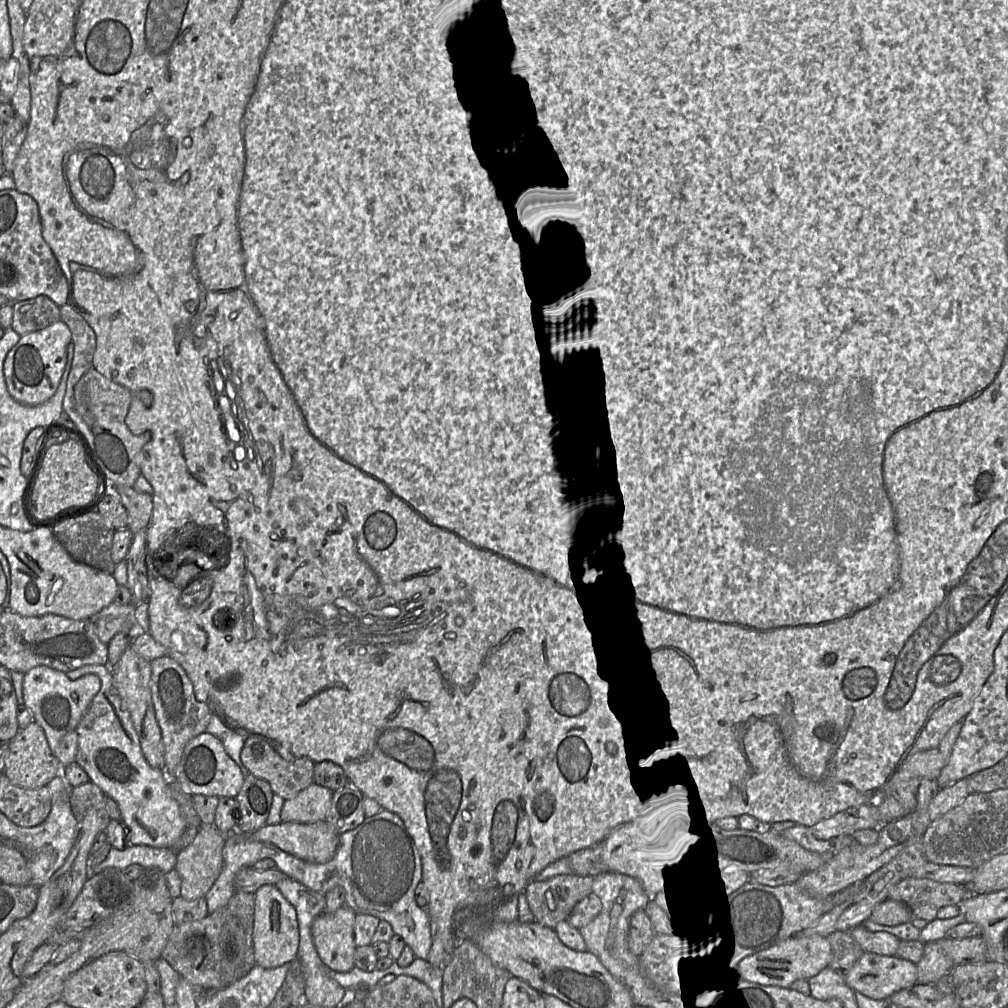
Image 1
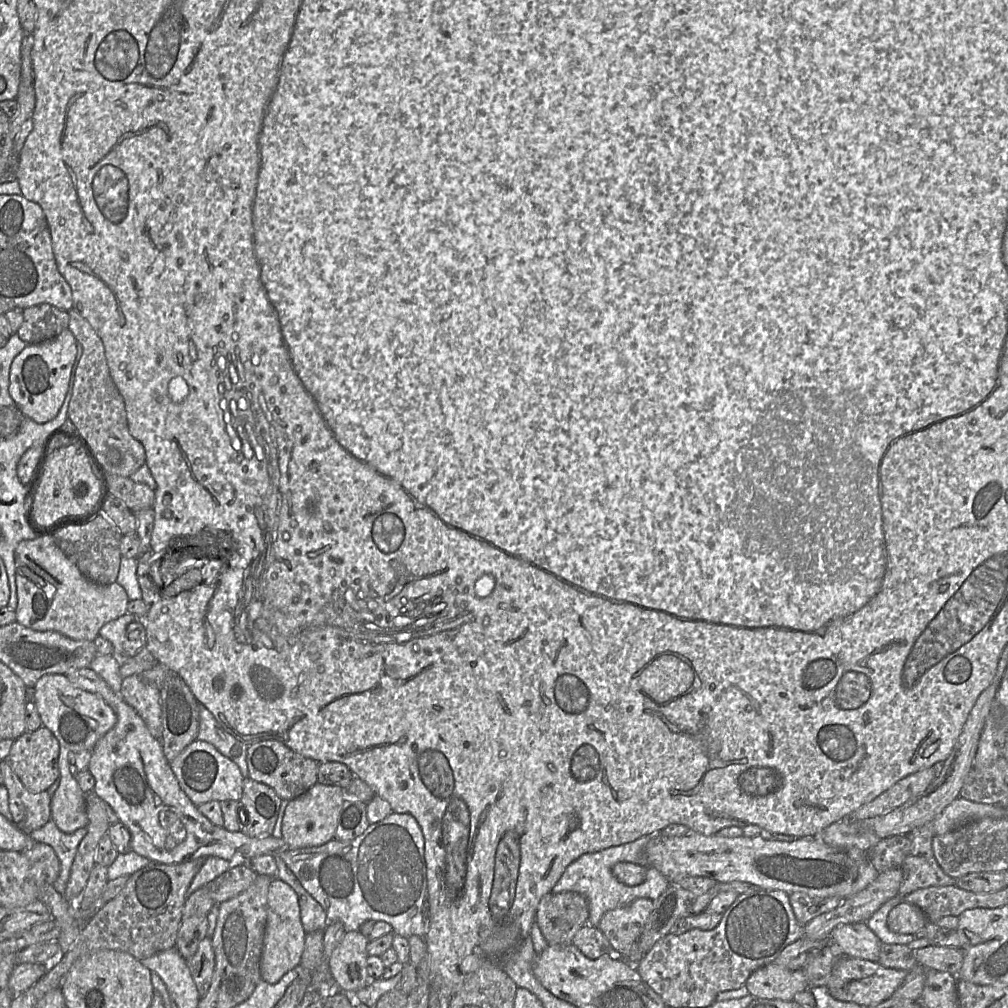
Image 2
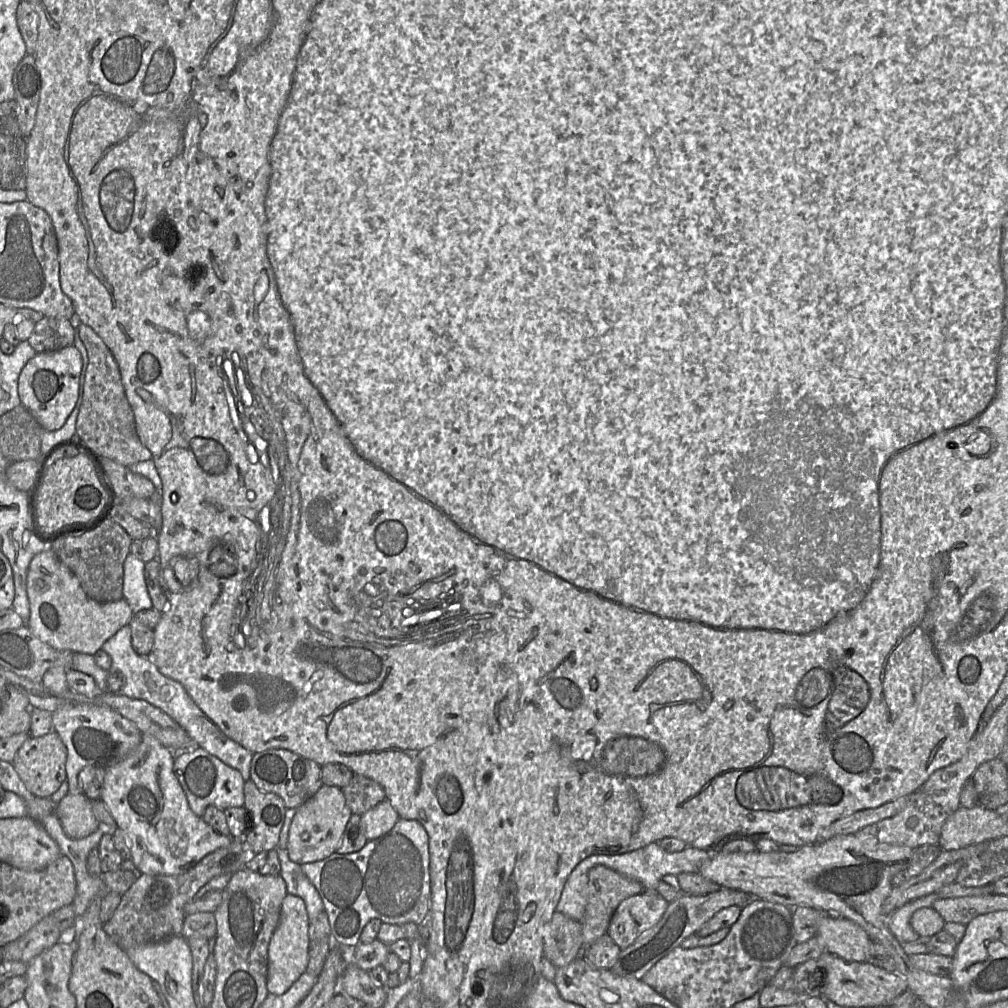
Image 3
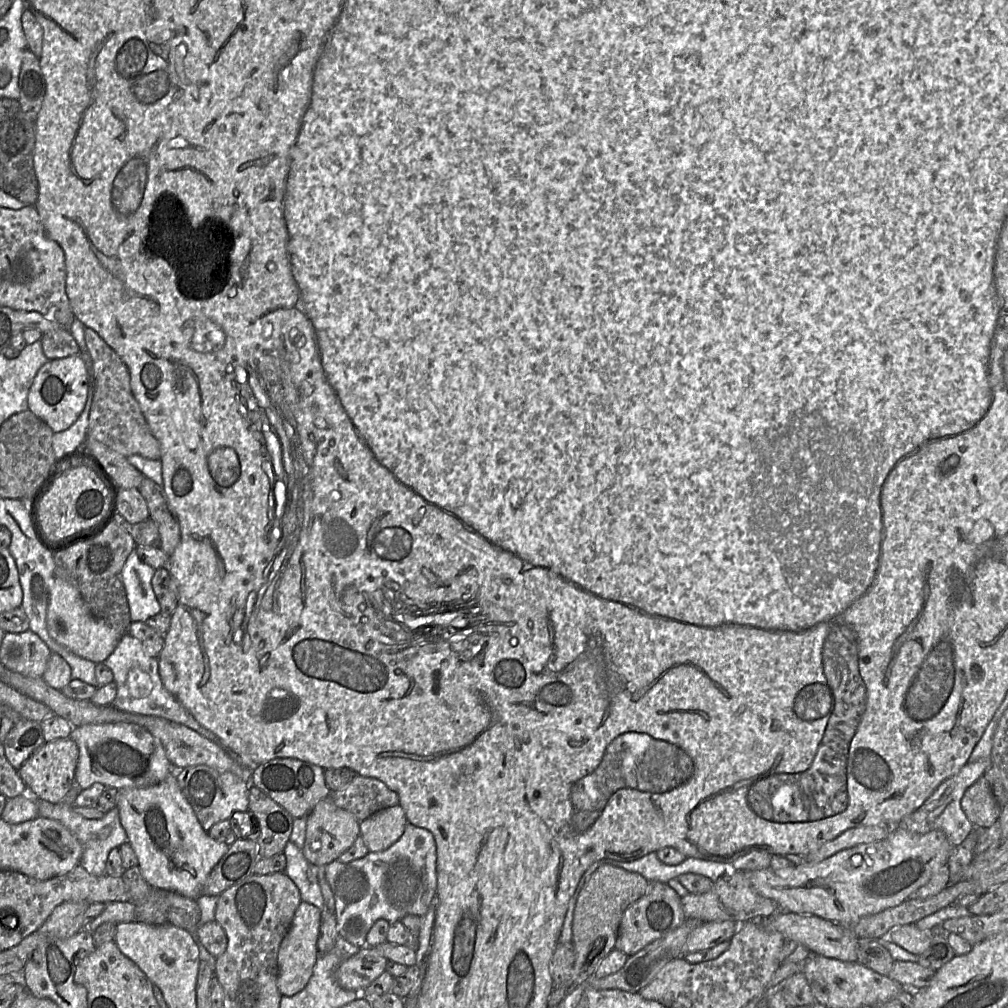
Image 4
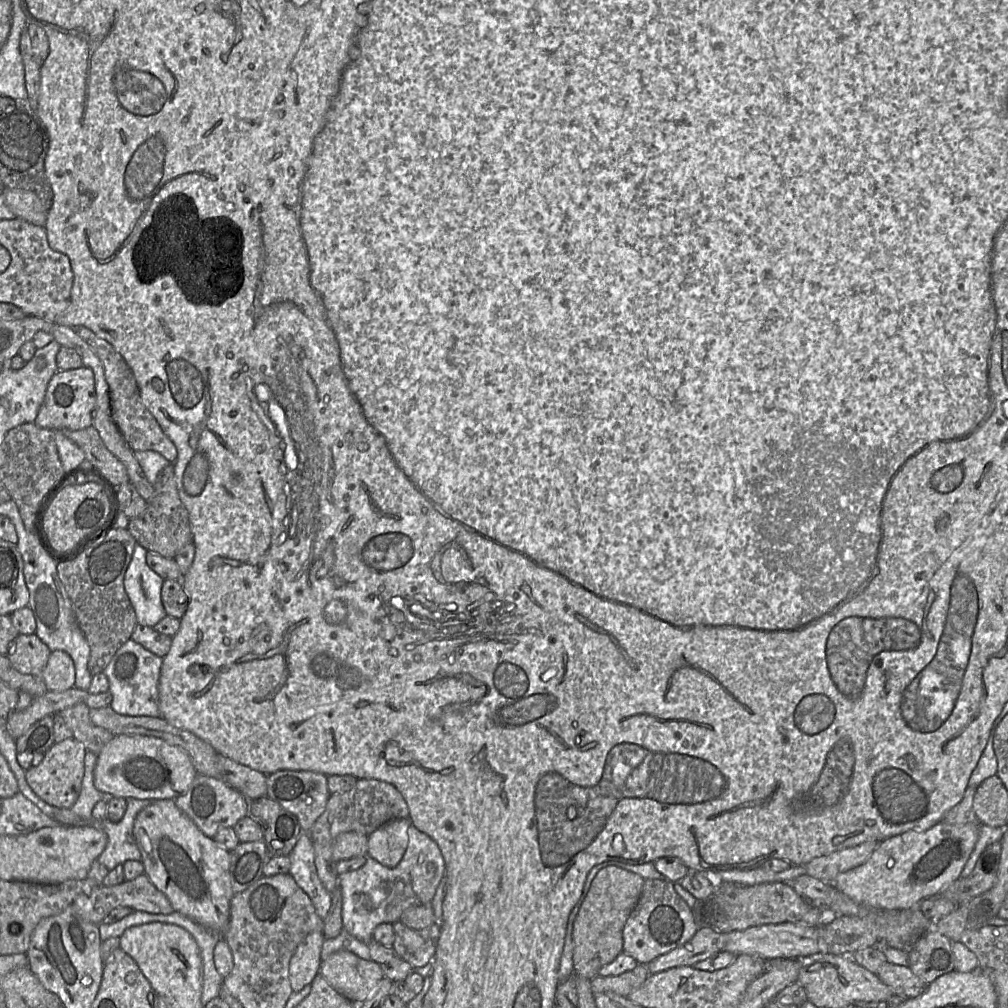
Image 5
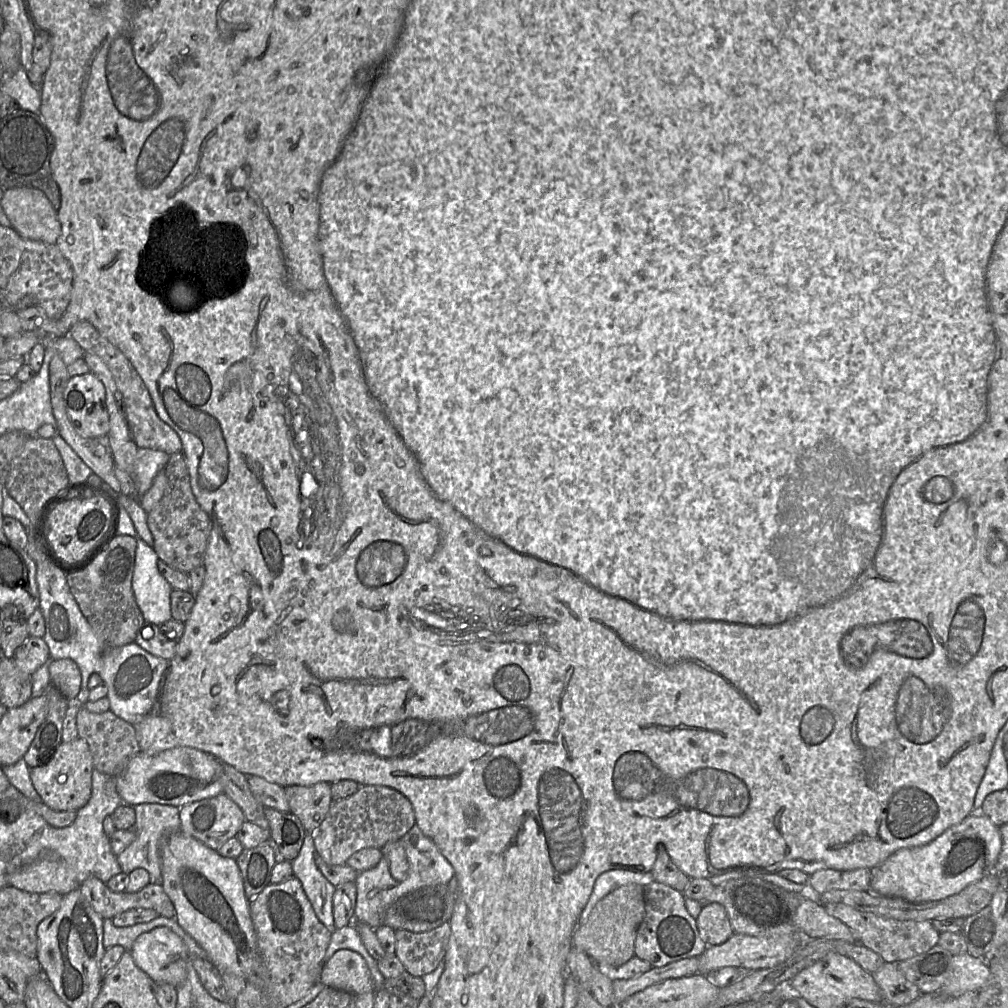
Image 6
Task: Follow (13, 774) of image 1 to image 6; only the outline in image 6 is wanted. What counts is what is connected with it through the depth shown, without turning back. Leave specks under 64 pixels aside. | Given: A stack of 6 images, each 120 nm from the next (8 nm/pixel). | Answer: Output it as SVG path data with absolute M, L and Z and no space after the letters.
M77 739L61 743L51 759L43 765L30 768L30 777L39 796L56 811L77 811L85 806L92 793L94 762L88 743Z

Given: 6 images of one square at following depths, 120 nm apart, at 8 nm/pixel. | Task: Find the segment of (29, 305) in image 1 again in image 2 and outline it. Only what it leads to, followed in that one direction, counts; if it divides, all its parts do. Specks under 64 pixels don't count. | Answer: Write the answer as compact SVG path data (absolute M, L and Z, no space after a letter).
M43 303L22 310L23 323L17 335L27 344L40 344L57 337L69 326L69 313L53 305Z

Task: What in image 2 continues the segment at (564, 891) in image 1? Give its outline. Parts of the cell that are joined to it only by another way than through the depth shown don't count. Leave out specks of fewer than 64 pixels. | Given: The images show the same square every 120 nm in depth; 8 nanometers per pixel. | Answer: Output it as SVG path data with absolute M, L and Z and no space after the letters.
M550 892L543 896L536 910L535 922L548 945L572 944L575 934L585 925L589 925L588 907L586 898L576 892Z

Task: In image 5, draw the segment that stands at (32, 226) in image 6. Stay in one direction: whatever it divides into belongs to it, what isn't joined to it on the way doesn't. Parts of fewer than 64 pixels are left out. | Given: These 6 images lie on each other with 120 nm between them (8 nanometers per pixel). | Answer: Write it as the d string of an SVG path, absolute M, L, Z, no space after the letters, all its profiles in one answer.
M5 188L3 193L6 205L17 218L45 227L48 211L34 192Z

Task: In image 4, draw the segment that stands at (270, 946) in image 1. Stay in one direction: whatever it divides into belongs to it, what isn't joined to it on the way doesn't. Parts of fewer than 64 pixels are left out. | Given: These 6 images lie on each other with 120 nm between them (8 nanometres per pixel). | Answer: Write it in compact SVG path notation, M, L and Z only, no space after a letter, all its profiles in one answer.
M301 901L297 907L290 928L278 951L277 987L282 996L293 996L300 992L311 977L318 958L317 939L321 925L321 910Z

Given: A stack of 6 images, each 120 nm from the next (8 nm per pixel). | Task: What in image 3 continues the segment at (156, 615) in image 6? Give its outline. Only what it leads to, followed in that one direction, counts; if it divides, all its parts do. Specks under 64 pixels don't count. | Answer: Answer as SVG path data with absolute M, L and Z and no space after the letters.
M131 552L123 566L123 595L133 613L152 608L152 601L144 578L145 562Z

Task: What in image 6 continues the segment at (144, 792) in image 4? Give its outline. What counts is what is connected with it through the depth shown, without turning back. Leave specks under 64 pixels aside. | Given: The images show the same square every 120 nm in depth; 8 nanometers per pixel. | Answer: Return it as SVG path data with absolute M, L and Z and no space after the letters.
M182 830L177 831L176 833L170 835L162 849L161 852L161 880L160 884L162 885L166 894L170 897L171 901L174 904L177 920L179 925L183 930L188 933L205 951L207 959L215 966L219 971L221 976L223 974L232 974L239 977L242 977L246 982L251 983L262 990L264 993L270 992L270 974L268 967L265 963L264 957L260 951L257 942L257 934L255 927L251 918L250 913L250 899L245 894L243 878L237 865L237 861L233 858L224 857L219 854L218 851L206 846L196 838L184 833Z

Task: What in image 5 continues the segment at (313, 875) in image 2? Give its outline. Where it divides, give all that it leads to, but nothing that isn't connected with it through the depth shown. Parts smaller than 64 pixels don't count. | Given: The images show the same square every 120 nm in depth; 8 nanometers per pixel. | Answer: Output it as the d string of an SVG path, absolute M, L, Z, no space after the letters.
M411 824L408 828L407 849L396 867L386 867L368 856L359 869L338 875L343 929L368 944L379 924L394 924L407 908L430 903L444 875L445 861L437 843Z

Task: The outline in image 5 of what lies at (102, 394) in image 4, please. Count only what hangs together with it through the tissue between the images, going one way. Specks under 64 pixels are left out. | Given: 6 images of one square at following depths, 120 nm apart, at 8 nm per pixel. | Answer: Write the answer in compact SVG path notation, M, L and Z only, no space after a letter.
M74 327L73 329L87 342L103 364L105 379L110 391L112 419L129 447L133 451L156 451L169 462L174 463L177 458L177 448L144 405L135 376L122 355L110 343L98 337L90 329L86 327Z

